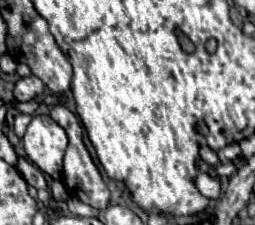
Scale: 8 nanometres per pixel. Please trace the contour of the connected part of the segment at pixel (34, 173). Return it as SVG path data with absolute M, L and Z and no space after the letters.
M20 159L18 161L18 169L20 169L20 173L22 173L22 177L26 179L28 185L34 185L36 189L48 189L48 183L44 179L44 173L38 167L34 167L32 163Z

